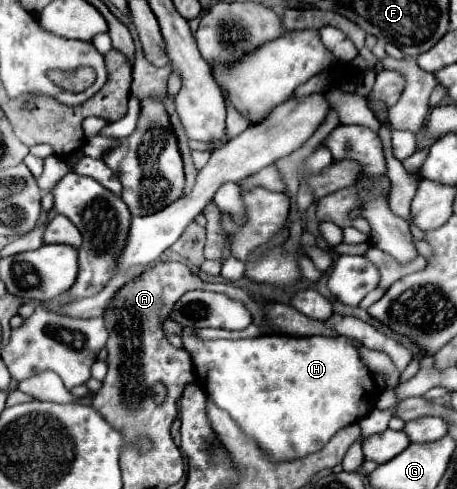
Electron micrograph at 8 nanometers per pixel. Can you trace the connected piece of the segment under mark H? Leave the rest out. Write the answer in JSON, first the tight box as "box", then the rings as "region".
{"box":[181,328,379,462],"region":[[[191,328],[181,332],[183,348],[191,354],[199,382],[207,398],[221,410],[229,412],[233,422],[257,442],[271,462],[305,458],[305,454],[319,452],[343,427],[366,416],[379,398],[375,378],[363,362],[359,350],[361,342],[353,338],[297,338],[285,334],[263,334],[249,340],[197,340]]]}

